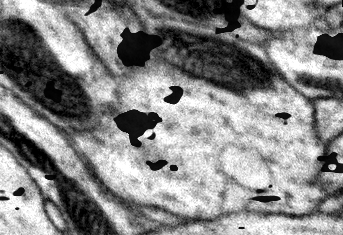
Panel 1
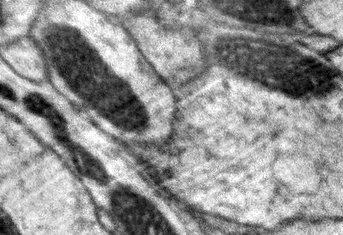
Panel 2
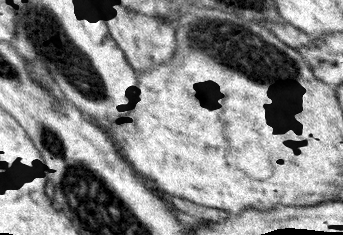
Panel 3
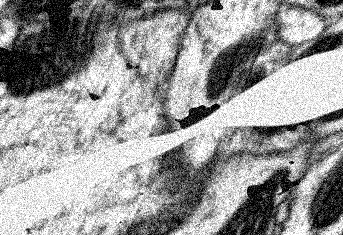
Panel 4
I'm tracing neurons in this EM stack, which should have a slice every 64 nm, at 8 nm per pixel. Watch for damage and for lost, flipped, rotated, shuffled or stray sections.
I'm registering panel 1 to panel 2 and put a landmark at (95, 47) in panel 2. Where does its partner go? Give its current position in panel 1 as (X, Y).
(48, 44)

